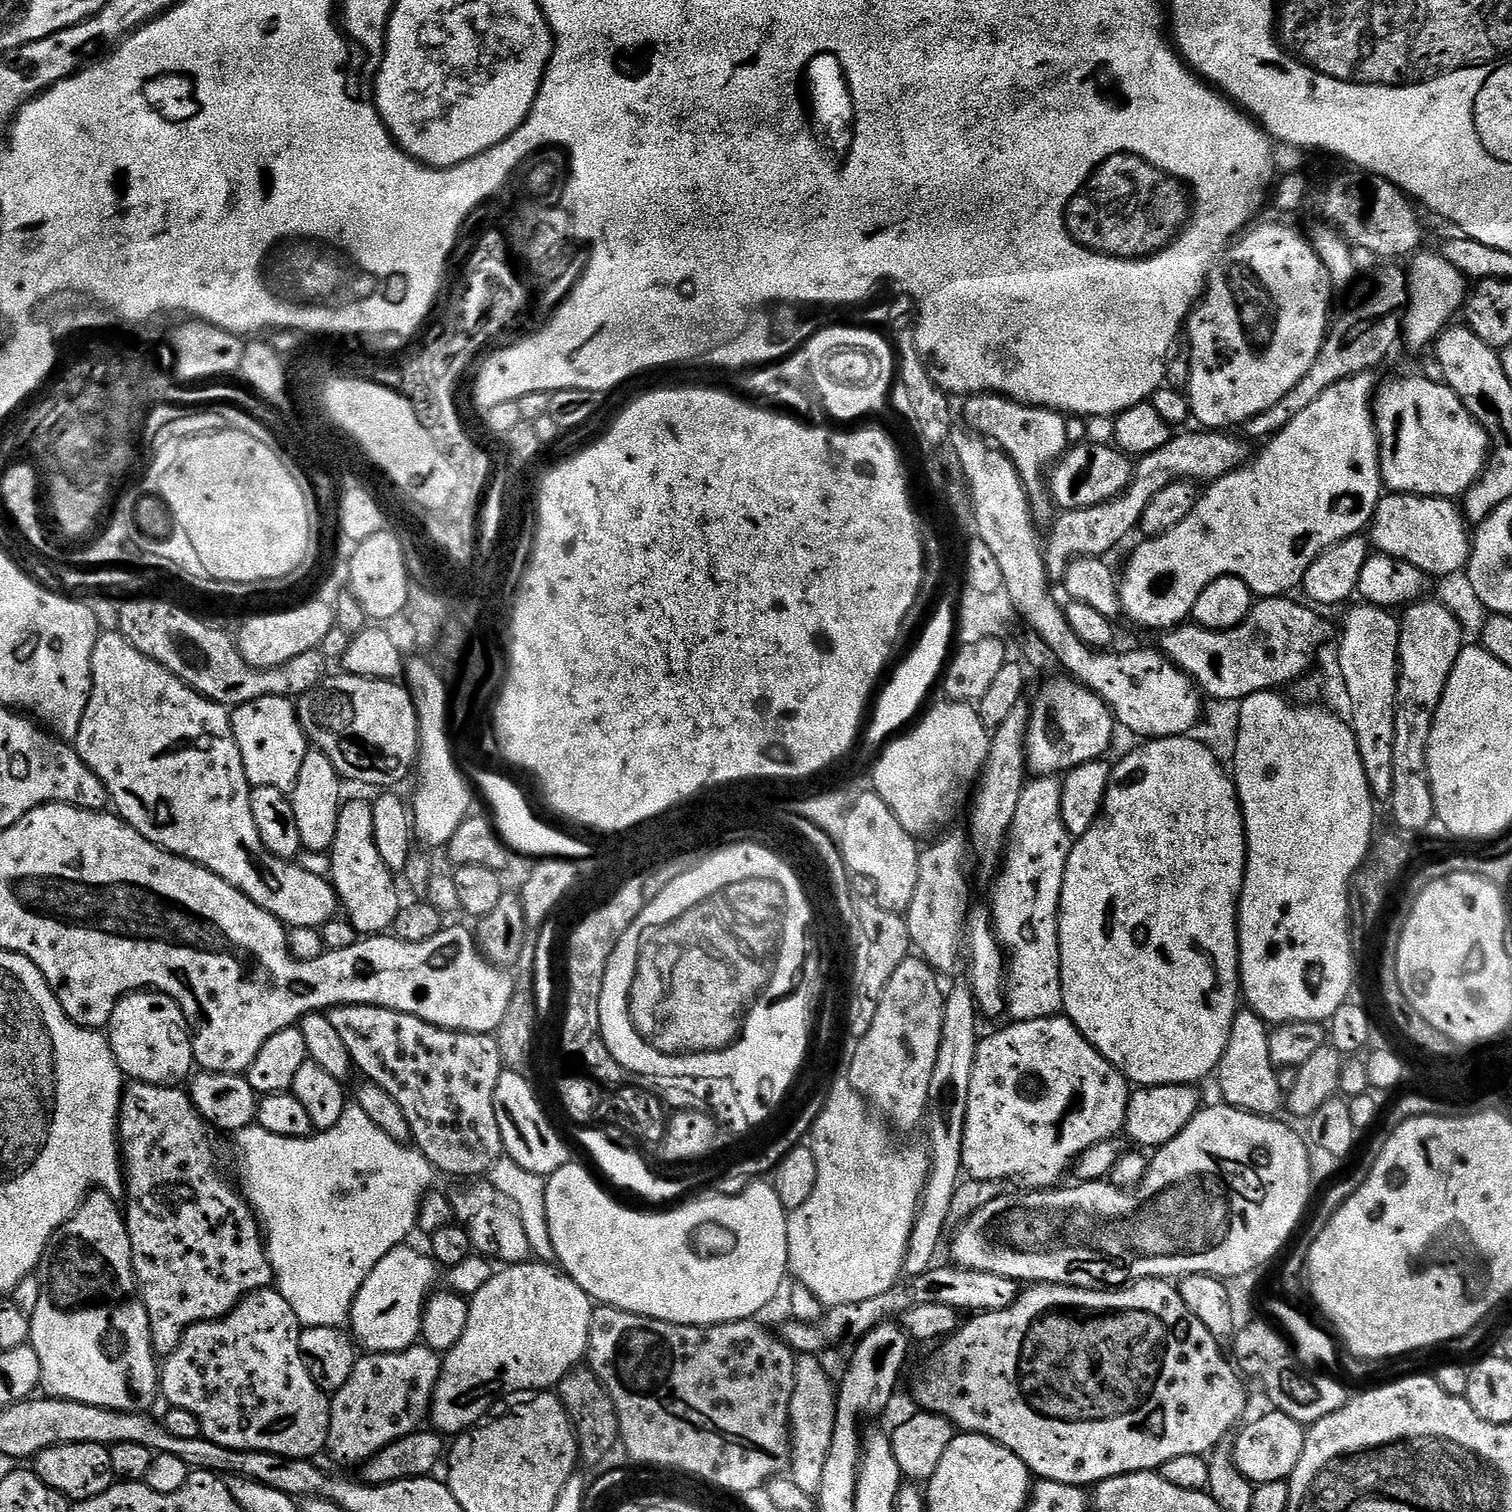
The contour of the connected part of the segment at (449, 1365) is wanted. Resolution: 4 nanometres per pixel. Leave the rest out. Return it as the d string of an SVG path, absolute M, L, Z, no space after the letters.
M548 1262L508 1264L493 1271L490 1282L482 1290L471 1293L468 1300L470 1319L466 1334L449 1352L443 1353L436 1393L432 1396L430 1424L441 1434L459 1434L479 1425L491 1410L492 1404L503 1396L515 1392L540 1394L559 1385L560 1379L571 1368L577 1367L587 1357L590 1322L594 1301L587 1296L559 1267Z

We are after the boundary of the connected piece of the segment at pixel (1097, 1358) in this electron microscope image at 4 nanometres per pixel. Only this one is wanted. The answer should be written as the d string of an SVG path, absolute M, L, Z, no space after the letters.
M1153 1278L1137 1280L1115 1290L1101 1290L1096 1286L1042 1283L1025 1287L1014 1306L997 1312L982 1312L965 1319L960 1327L937 1347L941 1348L921 1366L920 1373L912 1384L912 1396L920 1403L917 1405L923 1411L945 1416L961 1433L976 1432L1006 1446L1006 1450L1022 1458L1033 1477L1050 1482L1095 1486L1115 1476L1158 1470L1163 1464L1170 1462L1170 1458L1179 1458L1181 1454L1204 1456L1211 1453L1225 1443L1228 1431L1232 1427L1235 1429L1245 1419L1248 1392L1244 1389L1245 1381L1234 1367L1233 1361L1224 1357L1224 1352L1220 1349L1223 1348L1221 1341L1217 1340L1214 1334L1210 1334L1206 1326L1202 1326L1190 1306L1182 1302L1179 1291L1168 1284L1171 1283L1167 1279Z

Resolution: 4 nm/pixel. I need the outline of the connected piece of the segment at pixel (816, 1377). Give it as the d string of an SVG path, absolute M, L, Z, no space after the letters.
M800 1356L796 1362L796 1385L790 1402L792 1414L792 1463L790 1475L801 1490L819 1493L822 1486L822 1470L826 1467L826 1454L830 1454L830 1442L836 1425L836 1401L838 1399L834 1380L820 1368L821 1361L815 1356Z

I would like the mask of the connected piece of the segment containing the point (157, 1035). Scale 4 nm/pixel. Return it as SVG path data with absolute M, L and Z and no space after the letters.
M141 990L122 997L107 1022L106 1035L121 1072L133 1081L180 1086L193 1075L192 1033L188 1020L184 1011L163 992Z

